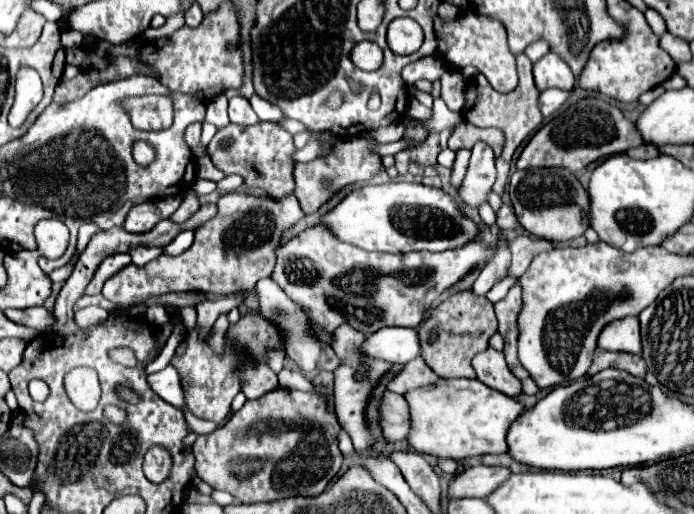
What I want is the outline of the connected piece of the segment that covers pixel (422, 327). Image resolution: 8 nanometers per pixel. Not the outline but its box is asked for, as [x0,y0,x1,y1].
[416,288,498,378]

